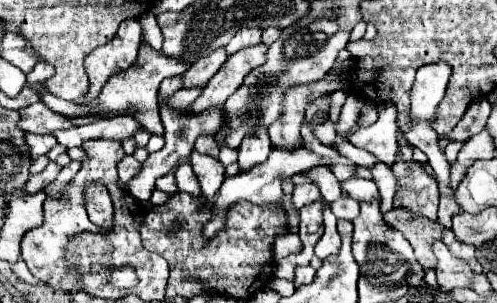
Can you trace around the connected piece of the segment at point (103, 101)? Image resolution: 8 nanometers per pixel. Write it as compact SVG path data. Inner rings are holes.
M146 45L146 75L140 75L142 73L142 65L140 63L132 63L126 71L118 71L114 73L106 85L102 87L100 95L96 99L92 99L90 103L72 103L72 101L64 101L64 99L58 99L54 97L52 93L44 91L40 87L40 83L34 83L30 85L32 89L36 89L40 95L42 95L42 103L66 117L104 117L104 119L112 119L116 115L124 115L124 113L132 113L142 125L146 125L146 129L154 135L162 135L162 123L160 123L160 115L158 115L158 105L156 105L156 91L162 83L162 79L166 77L176 77L180 73L184 73L188 69L188 65L184 61L170 61L170 57L162 57L156 49L152 49L150 45Z

